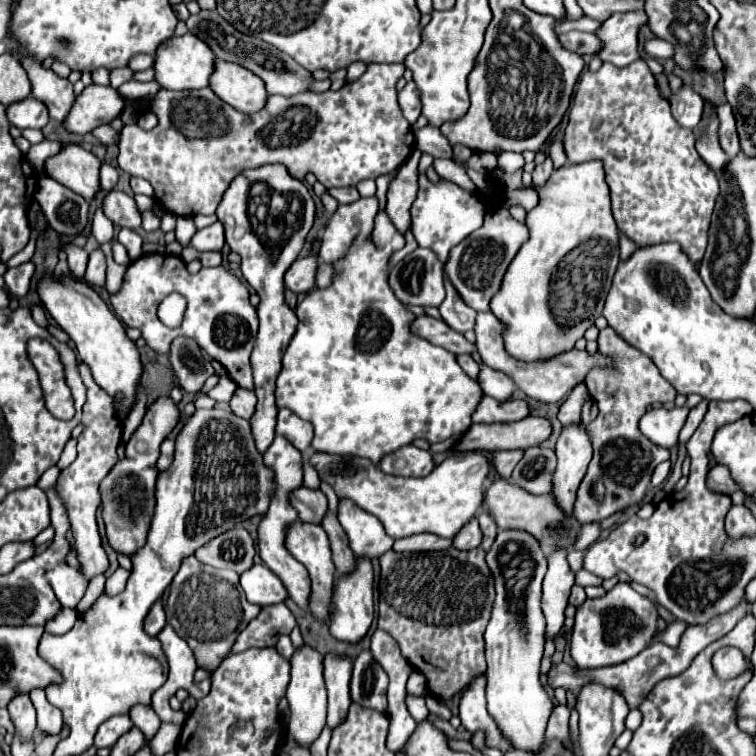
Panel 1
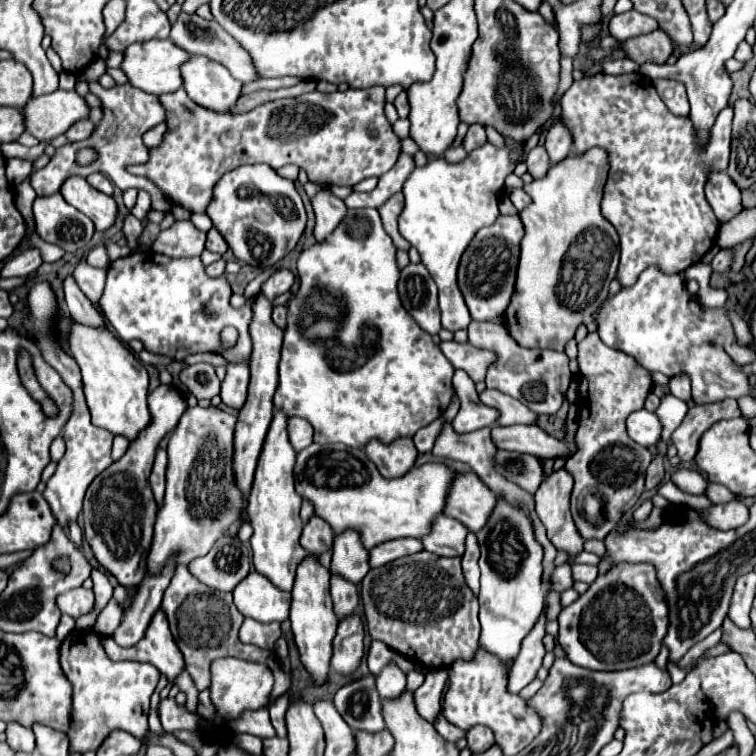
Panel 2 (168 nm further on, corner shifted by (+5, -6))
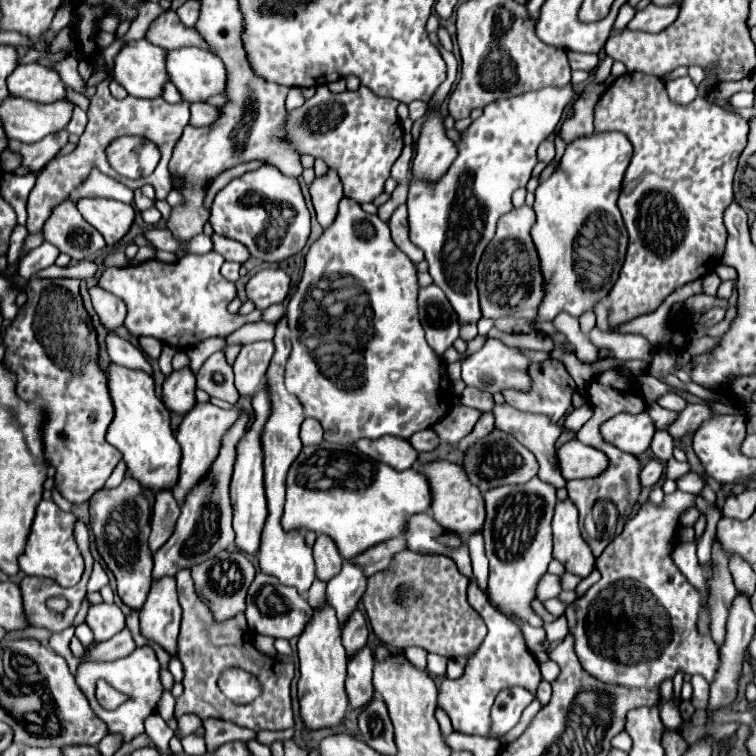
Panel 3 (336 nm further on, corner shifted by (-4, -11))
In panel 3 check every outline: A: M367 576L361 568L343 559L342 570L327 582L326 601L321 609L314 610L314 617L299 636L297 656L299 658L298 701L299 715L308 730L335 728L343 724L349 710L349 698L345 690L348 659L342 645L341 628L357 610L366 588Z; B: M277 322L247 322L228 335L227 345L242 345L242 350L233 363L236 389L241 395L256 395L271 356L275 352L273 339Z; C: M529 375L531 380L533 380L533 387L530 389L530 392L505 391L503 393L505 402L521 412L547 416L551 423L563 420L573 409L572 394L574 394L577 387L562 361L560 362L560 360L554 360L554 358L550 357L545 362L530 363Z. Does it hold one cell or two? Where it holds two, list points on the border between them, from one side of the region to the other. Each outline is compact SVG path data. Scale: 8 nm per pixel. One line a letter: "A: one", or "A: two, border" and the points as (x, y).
A: two, border (325, 605), (327, 604), (334, 611), (340, 628)
B: two, border (272, 340), (251, 340), (242, 346)
C: one

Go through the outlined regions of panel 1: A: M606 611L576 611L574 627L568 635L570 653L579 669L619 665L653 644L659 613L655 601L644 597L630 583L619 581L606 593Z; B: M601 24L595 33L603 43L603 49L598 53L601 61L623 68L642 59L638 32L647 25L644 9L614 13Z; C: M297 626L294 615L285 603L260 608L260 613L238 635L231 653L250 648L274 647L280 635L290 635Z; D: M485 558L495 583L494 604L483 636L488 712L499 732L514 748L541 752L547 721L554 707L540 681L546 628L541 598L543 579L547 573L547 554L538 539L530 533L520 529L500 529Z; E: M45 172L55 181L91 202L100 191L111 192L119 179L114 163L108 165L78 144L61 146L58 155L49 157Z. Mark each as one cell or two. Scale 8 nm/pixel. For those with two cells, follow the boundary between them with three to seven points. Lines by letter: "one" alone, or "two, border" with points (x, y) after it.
A: one
B: one
C: one
D: one
E: two, border (102, 161), (98, 172), (101, 190)

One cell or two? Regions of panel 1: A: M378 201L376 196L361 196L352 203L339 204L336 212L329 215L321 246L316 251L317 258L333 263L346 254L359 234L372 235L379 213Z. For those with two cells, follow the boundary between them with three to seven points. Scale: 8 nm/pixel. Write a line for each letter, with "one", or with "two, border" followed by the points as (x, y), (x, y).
A: one

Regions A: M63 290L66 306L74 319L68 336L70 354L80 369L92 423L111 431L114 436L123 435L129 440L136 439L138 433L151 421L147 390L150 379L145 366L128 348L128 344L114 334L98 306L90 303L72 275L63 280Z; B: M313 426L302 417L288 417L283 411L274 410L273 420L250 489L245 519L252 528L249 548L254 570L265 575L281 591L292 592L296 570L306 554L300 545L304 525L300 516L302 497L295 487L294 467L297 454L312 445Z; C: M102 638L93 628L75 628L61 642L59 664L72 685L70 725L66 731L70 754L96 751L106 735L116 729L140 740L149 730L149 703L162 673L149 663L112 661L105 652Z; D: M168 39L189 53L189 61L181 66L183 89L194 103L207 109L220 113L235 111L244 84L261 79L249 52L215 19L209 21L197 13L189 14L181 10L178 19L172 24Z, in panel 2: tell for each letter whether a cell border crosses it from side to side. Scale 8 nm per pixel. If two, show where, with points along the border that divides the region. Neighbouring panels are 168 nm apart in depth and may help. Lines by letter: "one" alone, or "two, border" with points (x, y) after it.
A: two, border (74, 320), (92, 326), (106, 325)
B: two, border (287, 418), (285, 430), (288, 441), (297, 453)
C: one
D: two, border (190, 56), (197, 54), (216, 60), (234, 78), (244, 83)

